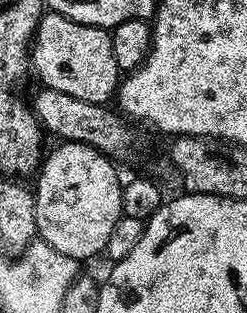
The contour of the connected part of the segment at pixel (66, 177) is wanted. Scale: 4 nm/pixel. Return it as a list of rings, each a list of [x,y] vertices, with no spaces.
[[[83,143],[57,144],[54,152],[47,154],[40,164],[37,172],[38,187],[33,188],[35,199],[35,225],[37,238],[43,239],[56,253],[64,253],[68,257],[85,261],[93,255],[101,256],[108,245],[108,237],[112,234],[112,228],[122,213],[122,184],[118,179],[118,171],[113,167],[111,156],[102,154],[95,147],[89,147]]]

